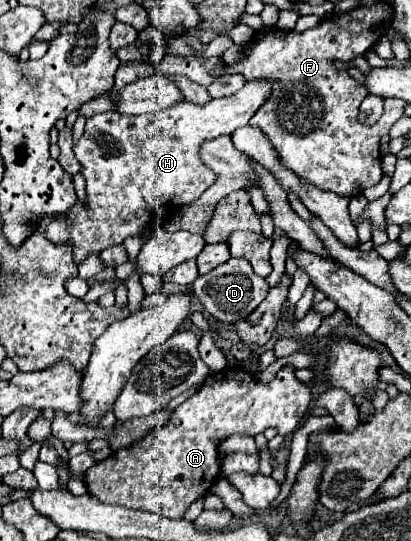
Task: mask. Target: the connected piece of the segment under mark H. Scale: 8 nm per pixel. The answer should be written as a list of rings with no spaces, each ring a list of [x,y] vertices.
[[[258,78],[246,82],[246,86],[236,94],[216,98],[206,106],[192,106],[192,102],[184,100],[156,114],[128,116],[120,112],[106,112],[90,118],[86,122],[84,136],[74,146],[76,160],[84,166],[82,174],[86,178],[88,204],[76,204],[72,210],[68,210],[66,214],[70,222],[50,222],[48,238],[52,238],[52,242],[72,242],[74,258],[78,264],[90,252],[100,252],[112,244],[120,244],[126,236],[138,236],[142,228],[150,224],[152,214],[164,215],[168,213],[168,206],[182,206],[198,200],[200,194],[216,182],[216,174],[208,166],[204,166],[198,156],[200,144],[214,136],[232,134],[232,130],[246,126],[248,120],[258,112],[258,108],[268,102],[272,88],[274,82],[270,78]]]

